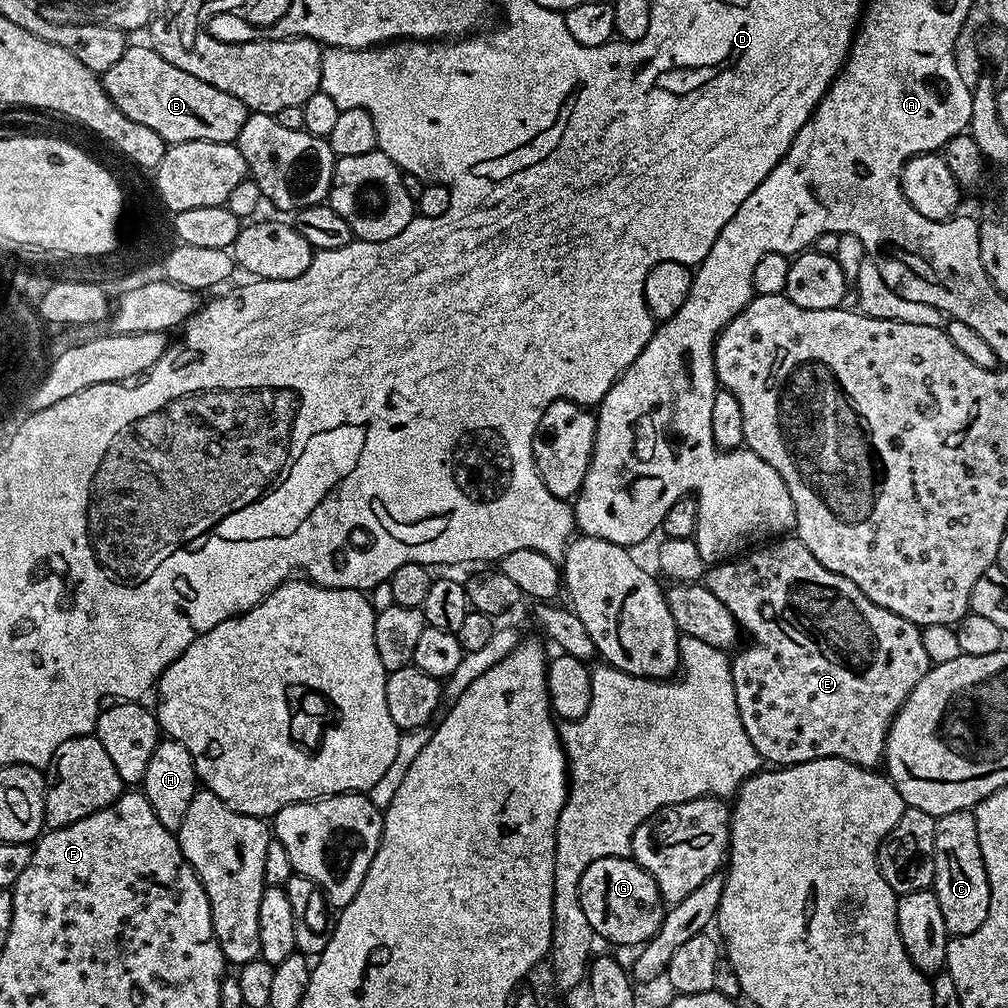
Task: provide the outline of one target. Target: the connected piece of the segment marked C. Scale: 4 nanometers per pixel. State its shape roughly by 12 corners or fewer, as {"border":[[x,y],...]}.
{"border":[[975,811],[936,817],[934,891],[949,937],[990,910]]}

